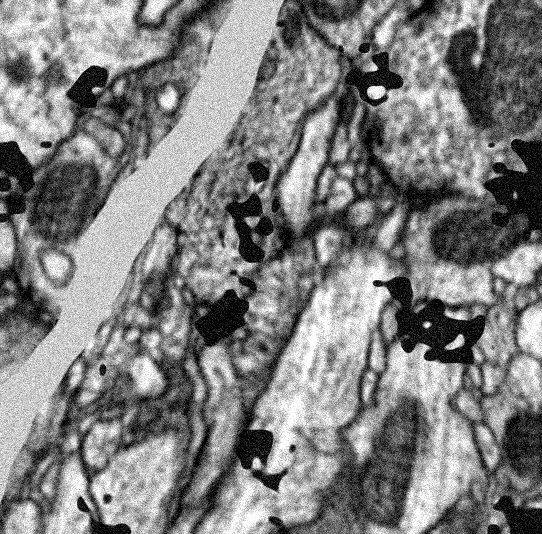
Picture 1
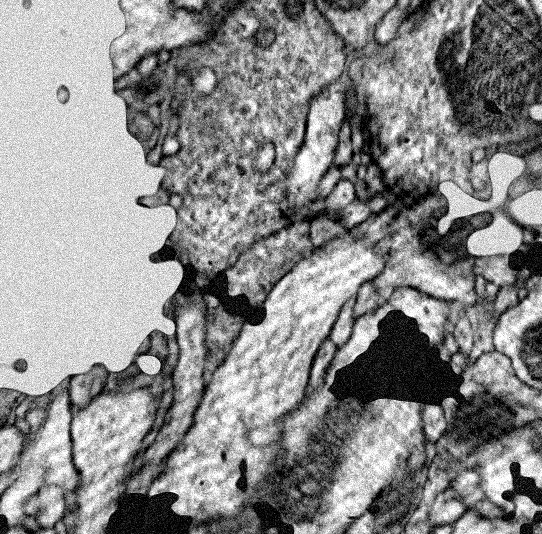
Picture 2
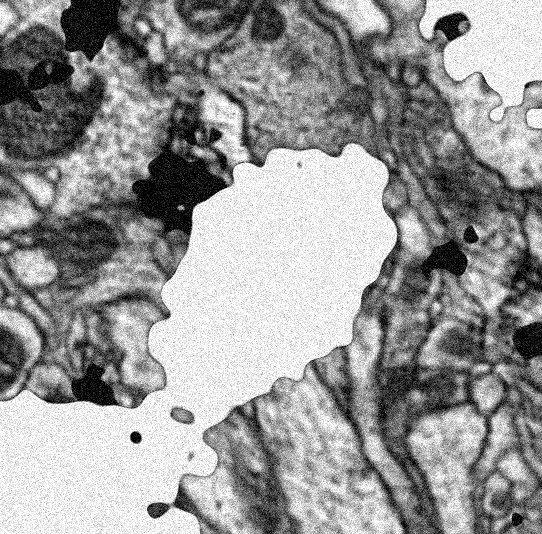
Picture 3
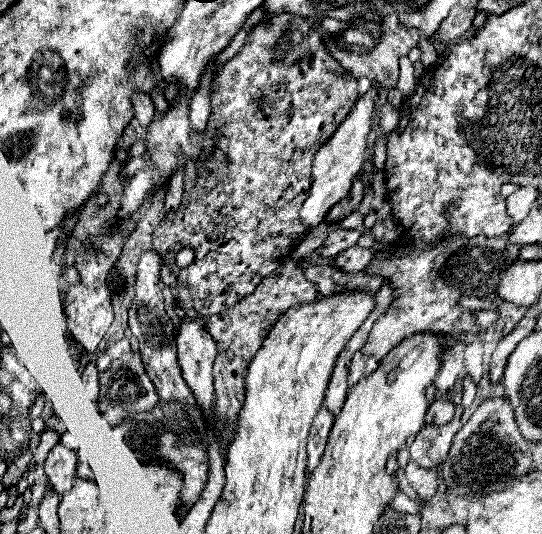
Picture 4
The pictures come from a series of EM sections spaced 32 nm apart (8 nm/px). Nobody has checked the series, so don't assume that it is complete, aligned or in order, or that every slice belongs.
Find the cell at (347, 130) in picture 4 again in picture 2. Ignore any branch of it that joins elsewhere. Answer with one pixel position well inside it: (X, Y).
(325, 117)

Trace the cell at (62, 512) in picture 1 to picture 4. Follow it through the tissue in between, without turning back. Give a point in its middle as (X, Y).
(49, 516)

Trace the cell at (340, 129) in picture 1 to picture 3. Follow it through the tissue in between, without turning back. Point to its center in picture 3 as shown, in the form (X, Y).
(202, 153)

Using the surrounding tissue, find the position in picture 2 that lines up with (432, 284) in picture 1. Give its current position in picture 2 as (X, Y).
(416, 273)

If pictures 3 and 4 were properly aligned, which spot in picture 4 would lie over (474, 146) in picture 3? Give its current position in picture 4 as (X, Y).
(87, 185)

